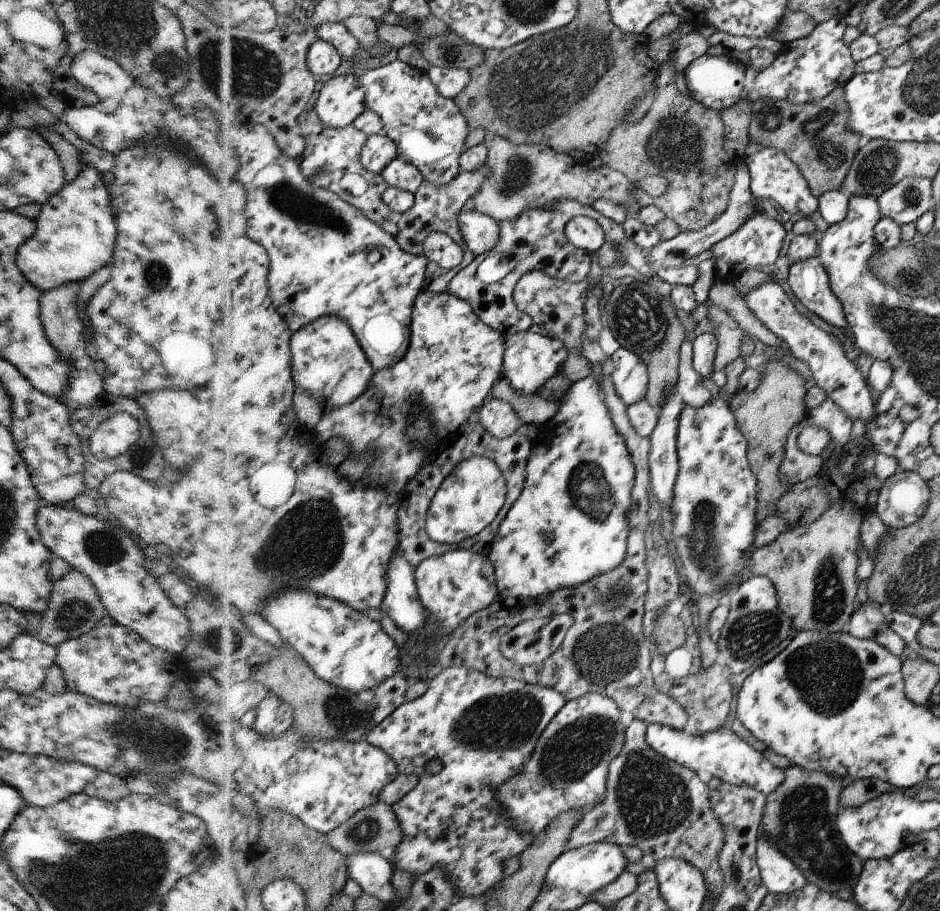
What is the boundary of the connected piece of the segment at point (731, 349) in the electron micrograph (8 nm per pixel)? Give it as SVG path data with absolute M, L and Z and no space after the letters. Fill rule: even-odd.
M709 304L700 314L708 317L717 336L717 354L714 357L713 370L722 371L741 356L741 338L744 336L740 325L730 313L714 304Z

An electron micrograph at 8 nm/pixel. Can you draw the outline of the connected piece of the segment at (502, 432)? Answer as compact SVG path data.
M501 399L486 400L482 408L478 408L476 416L481 425L493 436L505 439L521 431L524 424L508 402Z

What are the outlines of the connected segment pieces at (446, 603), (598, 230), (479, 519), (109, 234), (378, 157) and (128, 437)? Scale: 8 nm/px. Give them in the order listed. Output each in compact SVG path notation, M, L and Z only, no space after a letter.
M456 548L424 560L416 569L423 603L427 604L431 616L439 622L439 629L433 636L435 640L447 632L453 633L470 615L486 608L497 598L496 569L486 554L469 548Z
M575 216L564 227L567 241L577 249L585 250L591 255L605 243L605 234L600 223L587 216Z
M470 456L468 461L458 463L455 466L455 471L448 474L438 487L438 492L432 500L427 516L429 536L434 542L448 544L448 546L458 546L468 541L470 537L476 536L497 518L505 504L507 494L508 482L505 480L505 475L498 464L488 457Z
M81 160L77 178L66 183L58 194L52 195L43 205L35 219L35 233L18 249L15 263L22 274L42 292L67 282L82 281L90 274L113 261L117 224L111 209L108 186L102 181L102 173Z
M386 132L372 135L362 153L362 164L366 170L376 174L383 174L385 168L399 157L399 146Z
M116 414L100 423L89 440L89 449L100 460L122 454L139 437L139 422L128 414Z

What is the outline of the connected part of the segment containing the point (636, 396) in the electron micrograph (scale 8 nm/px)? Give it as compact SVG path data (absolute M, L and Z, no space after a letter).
M624 347L616 350L609 359L613 364L610 381L624 404L629 407L644 399L649 383L646 363Z

